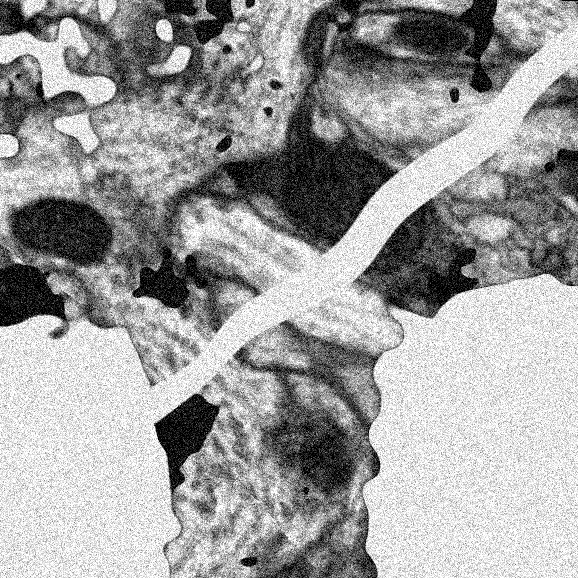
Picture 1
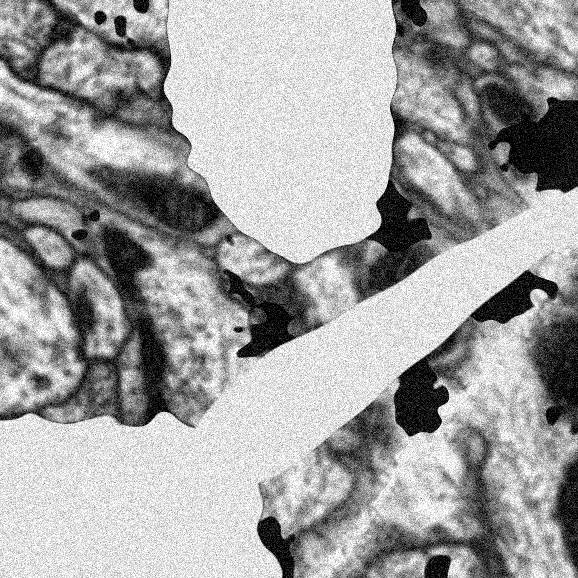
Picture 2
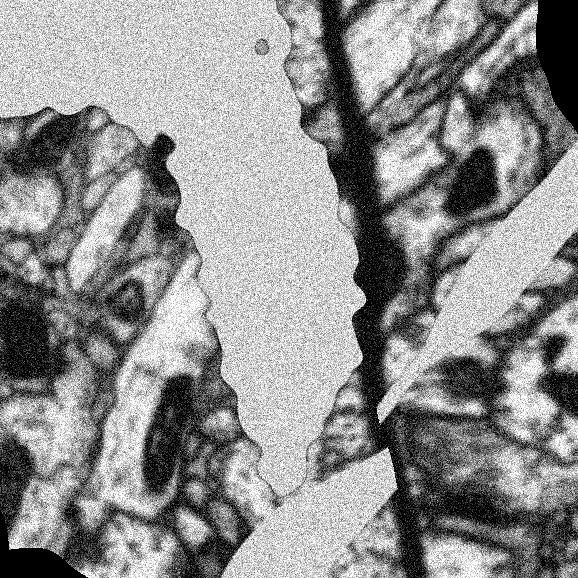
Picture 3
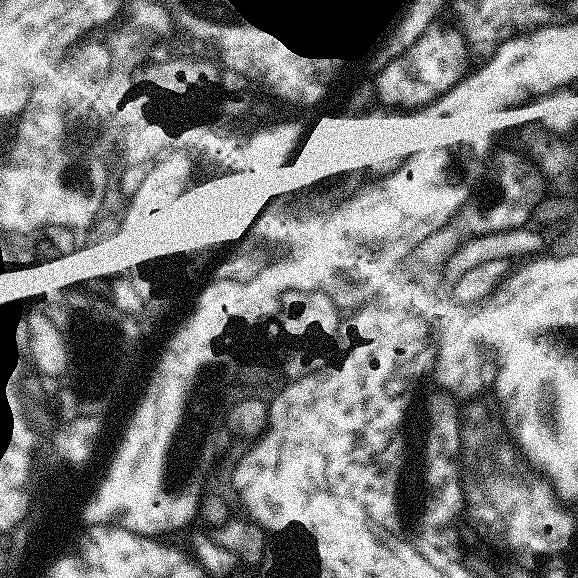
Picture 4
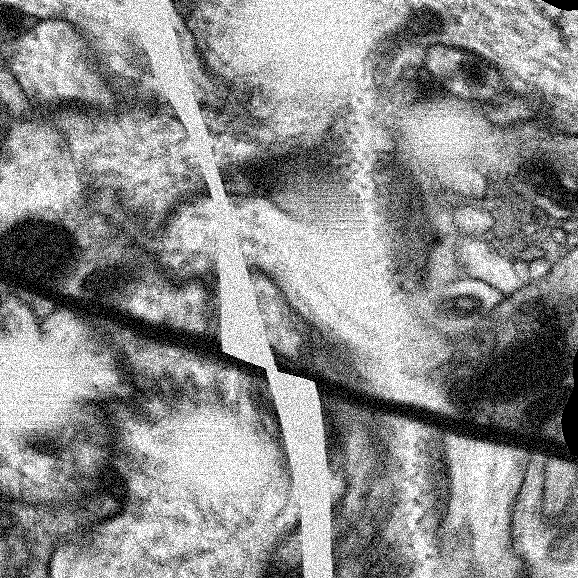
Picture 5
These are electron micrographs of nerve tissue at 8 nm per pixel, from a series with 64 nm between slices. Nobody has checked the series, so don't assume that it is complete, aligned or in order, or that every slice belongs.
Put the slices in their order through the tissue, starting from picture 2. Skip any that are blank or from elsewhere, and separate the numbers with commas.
2, 4, 3, 5, 1

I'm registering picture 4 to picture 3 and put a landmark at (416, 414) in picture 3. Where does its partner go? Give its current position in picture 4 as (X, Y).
(465, 407)

